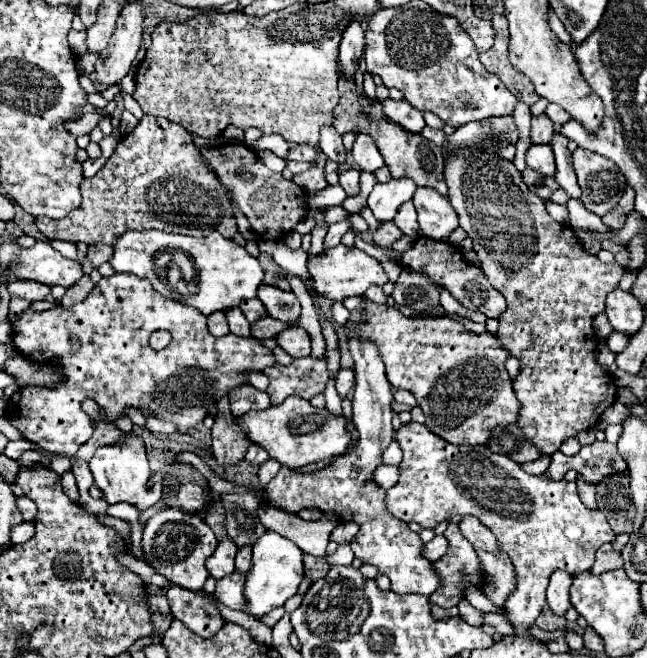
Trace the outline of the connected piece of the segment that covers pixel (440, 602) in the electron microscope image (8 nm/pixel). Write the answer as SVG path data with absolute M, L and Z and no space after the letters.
M449 522L443 536L449 542L449 550L441 560L433 564L437 568L437 576L441 576L441 588L437 588L433 596L429 596L429 602L441 608L451 608L457 606L465 596L465 586L461 584L463 568L473 568L473 586L481 588L485 578L481 574L481 562L473 546L461 536L459 526Z

